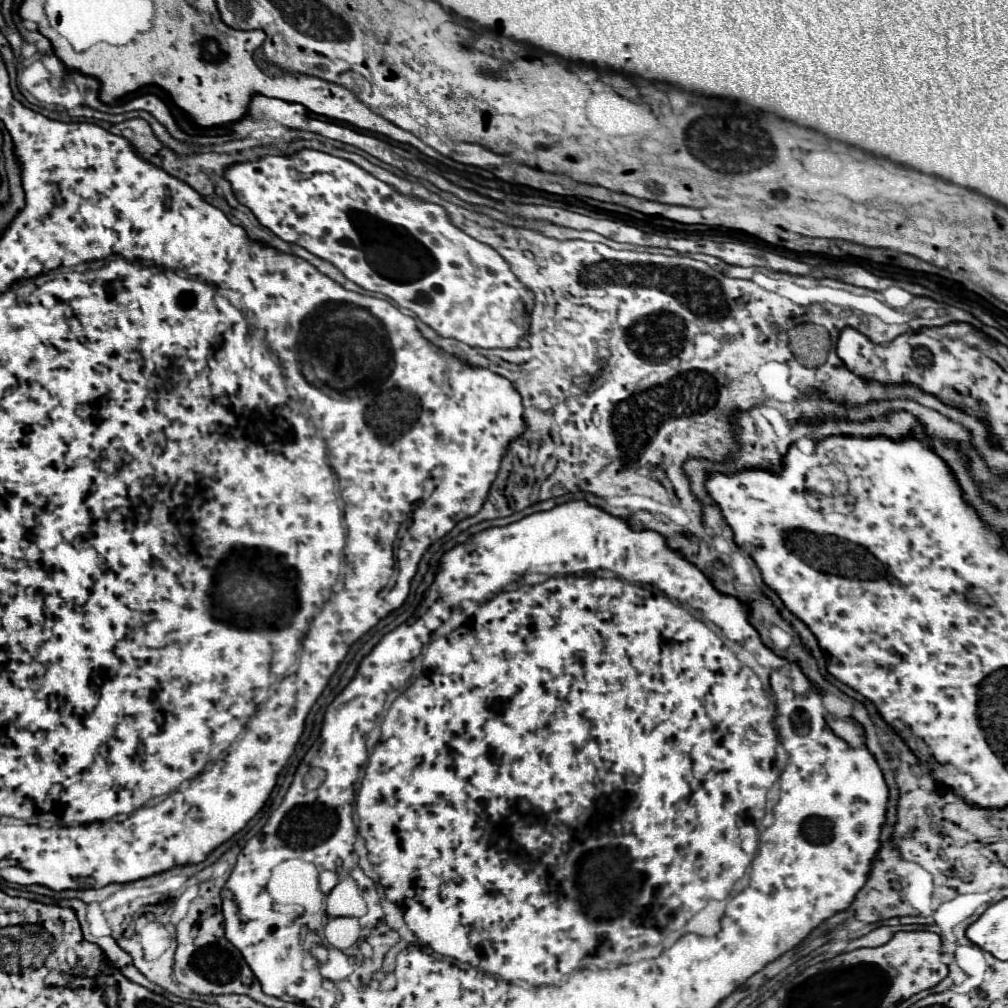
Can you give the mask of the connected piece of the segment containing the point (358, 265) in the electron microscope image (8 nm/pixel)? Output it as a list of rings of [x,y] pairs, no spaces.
[[[301,148],[299,152],[295,152],[291,156],[289,154],[283,154],[283,156],[261,156],[259,160],[237,162],[237,164],[225,168],[225,180],[231,184],[231,190],[233,190],[235,198],[237,198],[237,202],[241,202],[243,206],[247,206],[255,214],[255,218],[259,220],[259,224],[265,226],[265,228],[269,228],[277,238],[281,238],[285,242],[291,242],[291,244],[297,244],[297,246],[309,250],[311,254],[315,254],[317,258],[333,264],[347,280],[355,282],[363,290],[385,294],[393,302],[397,302],[397,306],[409,308],[411,312],[415,312],[419,316],[421,322],[425,322],[429,328],[433,328],[437,332],[437,336],[441,336],[441,338],[453,338],[453,340],[465,342],[467,346],[473,346],[473,348],[505,348],[505,350],[529,348],[529,342],[525,338],[529,334],[529,314],[531,314],[531,310],[535,306],[535,294],[525,284],[521,284],[515,278],[515,274],[511,272],[509,262],[493,246],[483,244],[483,242],[471,238],[461,228],[457,228],[455,224],[451,224],[449,214],[447,214],[447,210],[443,206],[427,202],[427,200],[417,198],[417,196],[401,194],[393,186],[381,182],[379,178],[375,178],[367,170],[359,168],[357,164],[353,164],[351,160],[337,158],[333,154],[311,150],[311,148]]]

